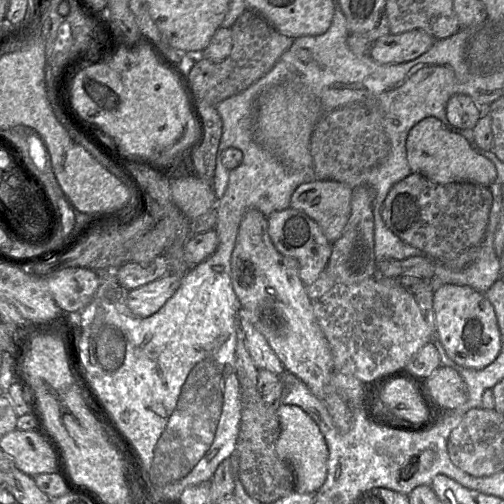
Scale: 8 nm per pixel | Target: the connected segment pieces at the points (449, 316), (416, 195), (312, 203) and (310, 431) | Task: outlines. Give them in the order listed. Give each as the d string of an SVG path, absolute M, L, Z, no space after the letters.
M442 284L433 296L436 335L446 354L458 365L482 369L498 356L502 339L492 304L484 293L466 285Z
M411 173L389 190L381 216L402 242L422 250L436 265L460 271L472 264L480 252L493 197L486 186L469 182L439 184Z
M316 180L299 185L290 207L305 213L322 229L332 244L342 234L351 215L352 189L334 180Z
M281 404L276 412L281 432L276 442L276 451L280 458L287 461L295 474L295 489L300 493L318 490L327 477L328 447L317 423L301 407Z

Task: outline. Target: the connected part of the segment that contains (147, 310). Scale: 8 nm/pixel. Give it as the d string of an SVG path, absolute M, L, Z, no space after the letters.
M168 274L139 288L130 290L127 297L129 310L140 318L155 314L178 290L181 279L181 276Z

